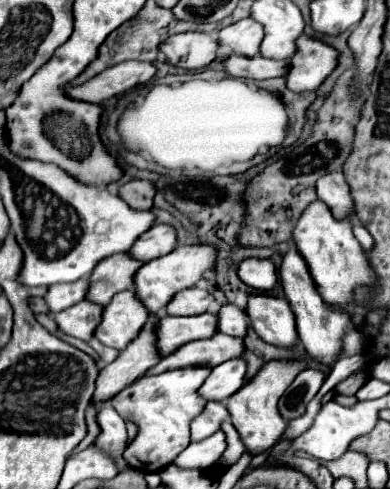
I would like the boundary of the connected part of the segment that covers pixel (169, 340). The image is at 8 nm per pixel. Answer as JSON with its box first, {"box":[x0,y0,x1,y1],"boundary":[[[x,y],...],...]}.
{"box":[158,311,218,355],"boundary":[[[212,311],[194,317],[172,317],[164,315],[158,321],[158,349],[162,355],[174,353],[184,343],[196,339],[208,339],[218,331],[218,317]]]}

